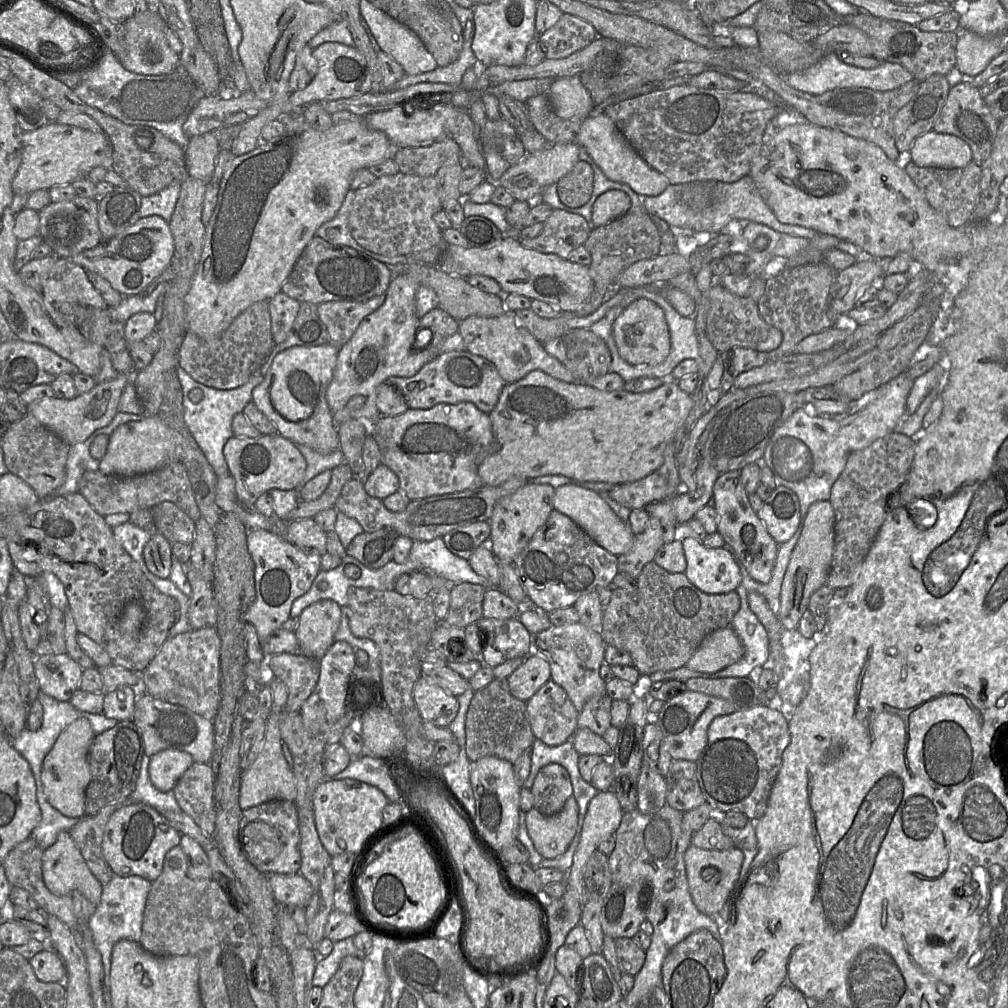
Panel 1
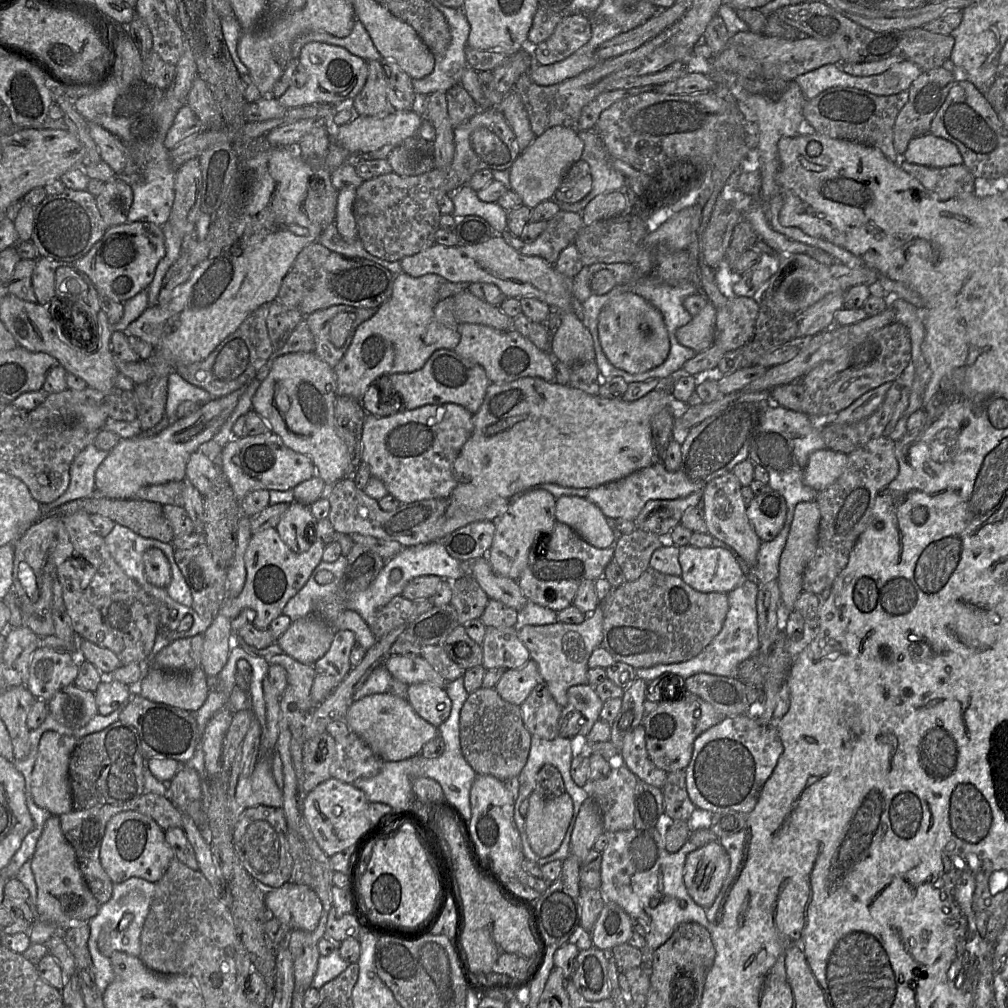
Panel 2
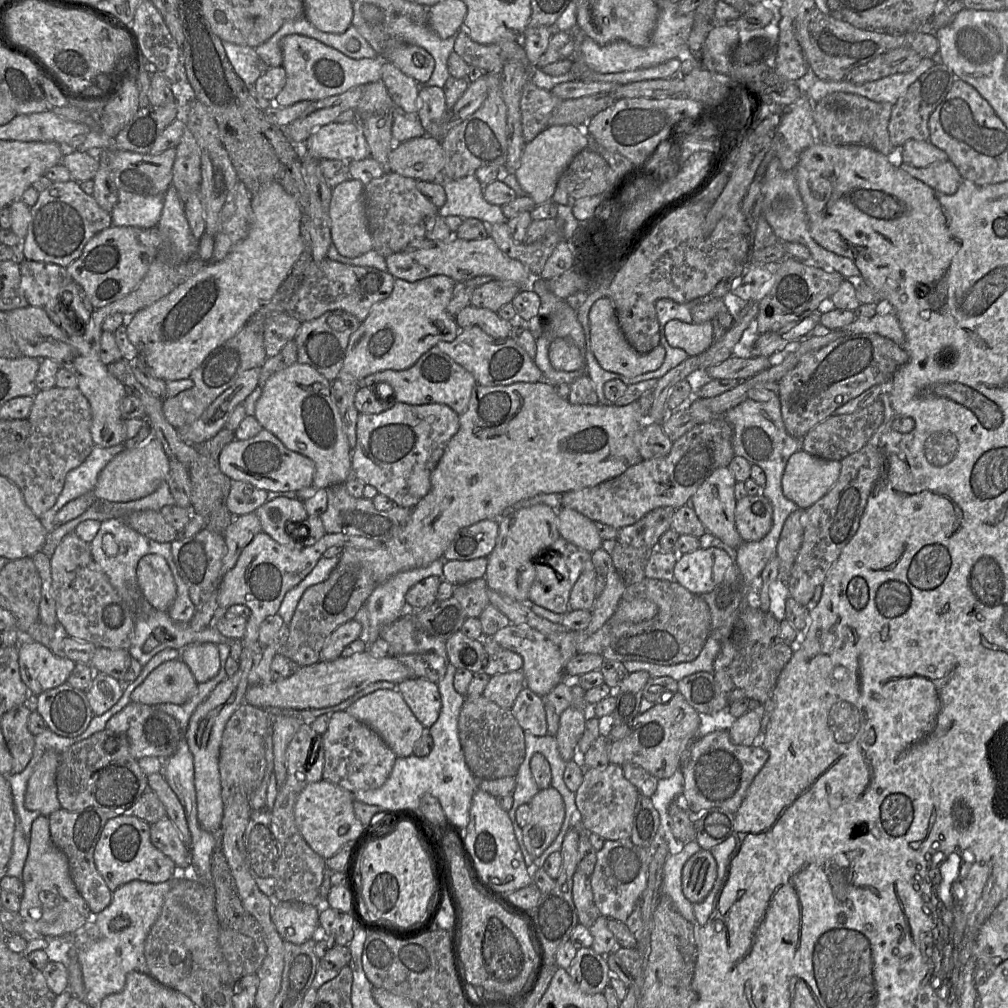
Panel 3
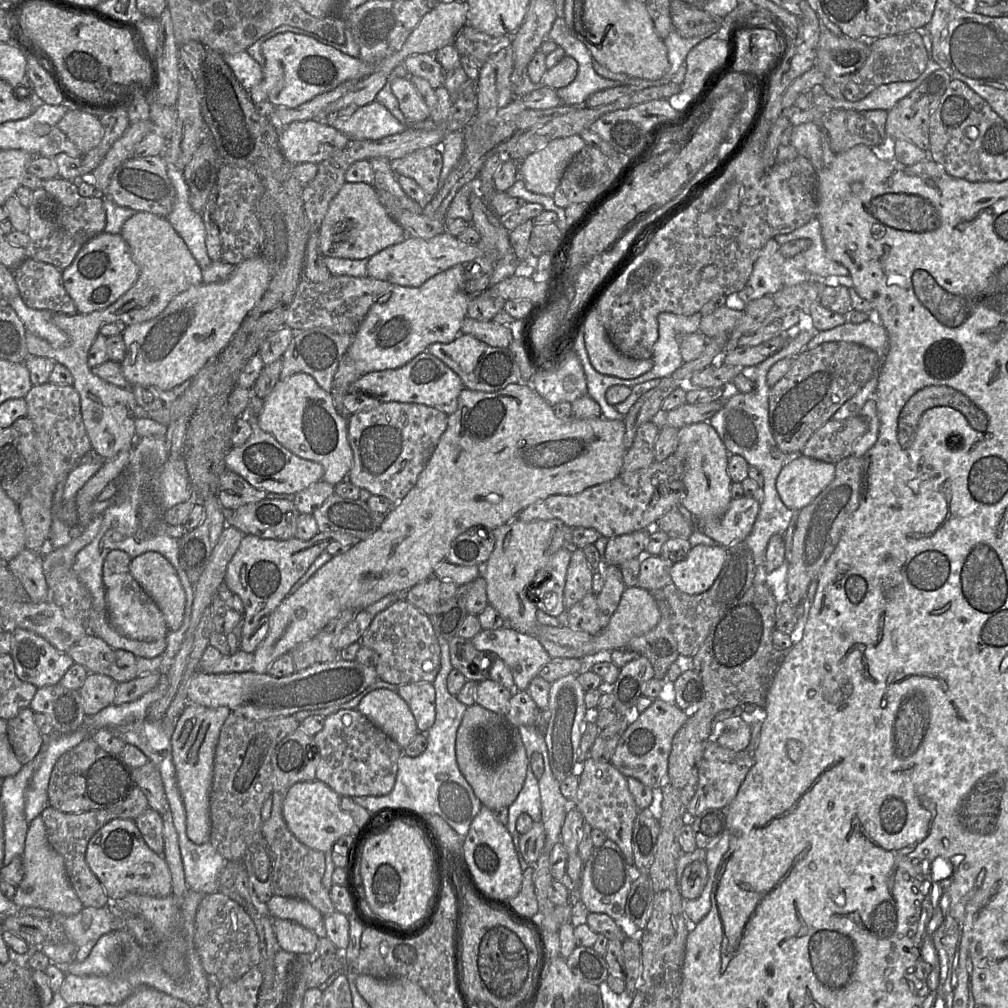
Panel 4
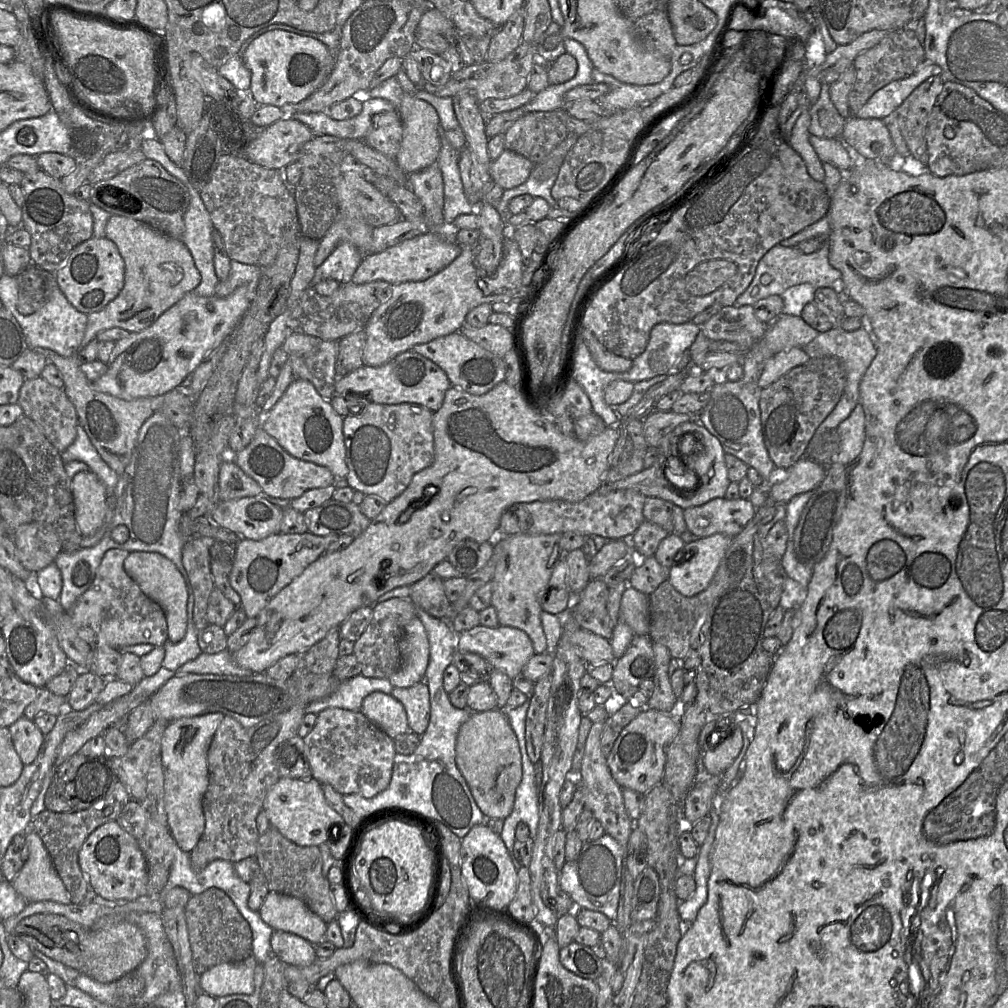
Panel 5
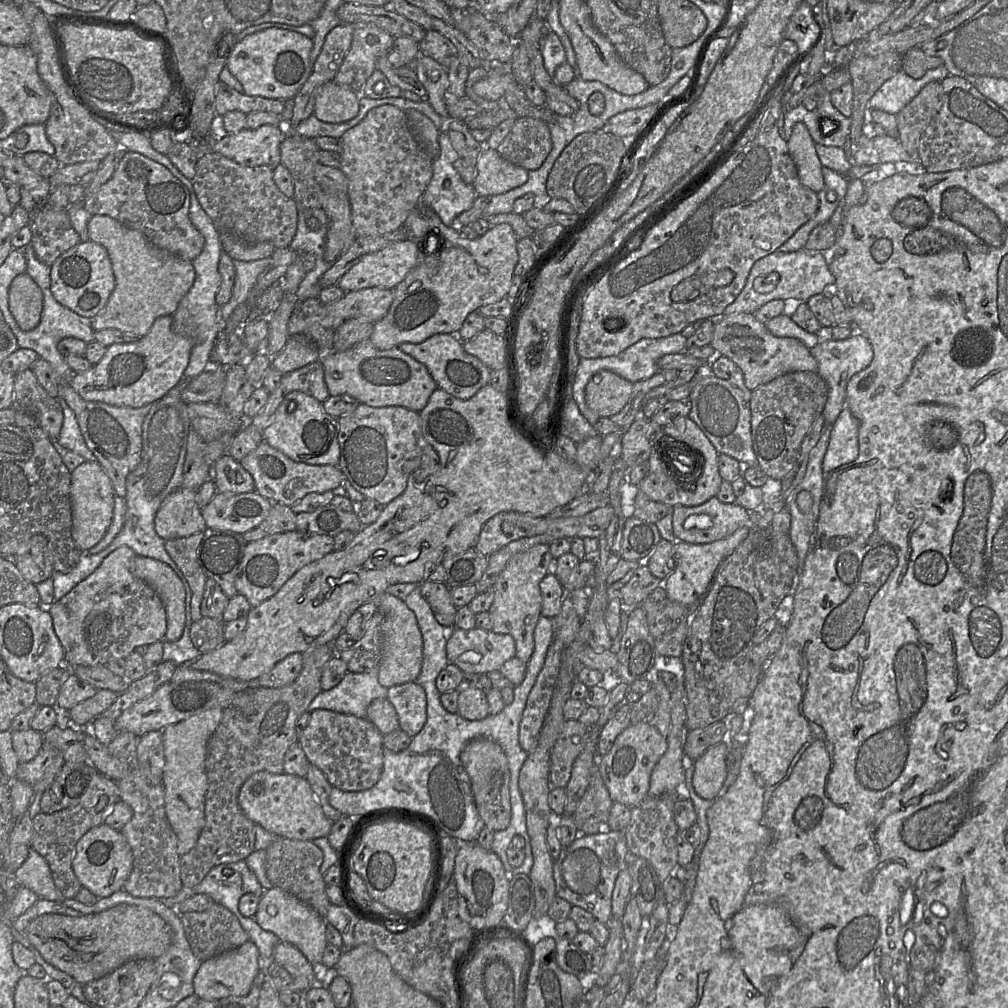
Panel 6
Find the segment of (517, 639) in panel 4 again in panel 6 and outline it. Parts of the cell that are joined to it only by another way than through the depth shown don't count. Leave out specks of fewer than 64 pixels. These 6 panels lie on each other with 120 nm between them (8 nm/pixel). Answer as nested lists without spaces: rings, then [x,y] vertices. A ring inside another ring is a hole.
[[[453,627],[448,631],[448,664],[456,665],[463,673],[498,671],[507,660],[515,657],[515,653],[515,641],[509,634],[479,628],[464,630]]]

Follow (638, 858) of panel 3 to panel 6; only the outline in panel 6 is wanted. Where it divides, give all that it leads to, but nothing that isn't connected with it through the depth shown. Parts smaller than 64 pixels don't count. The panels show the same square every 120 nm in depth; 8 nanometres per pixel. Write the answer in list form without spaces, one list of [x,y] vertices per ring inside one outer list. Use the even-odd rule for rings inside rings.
[[[624,831],[580,834],[571,845],[563,847],[553,862],[556,896],[590,912],[601,923],[611,918],[612,893],[619,872],[628,866],[628,846]]]

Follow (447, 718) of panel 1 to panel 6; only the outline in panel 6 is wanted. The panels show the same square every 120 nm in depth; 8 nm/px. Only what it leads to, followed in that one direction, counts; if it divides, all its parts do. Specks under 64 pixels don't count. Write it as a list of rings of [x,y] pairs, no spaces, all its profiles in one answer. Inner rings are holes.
[[[407,682],[388,688],[386,698],[396,710],[399,729],[412,738],[417,735],[427,720],[424,688],[416,682]]]

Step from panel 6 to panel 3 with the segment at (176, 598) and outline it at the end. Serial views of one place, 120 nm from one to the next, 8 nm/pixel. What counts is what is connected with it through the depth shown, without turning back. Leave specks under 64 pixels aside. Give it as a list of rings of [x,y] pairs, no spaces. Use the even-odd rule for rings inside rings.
[[[156,553],[143,556],[137,565],[138,586],[150,602],[161,611],[168,611],[173,604],[177,587],[165,558]]]

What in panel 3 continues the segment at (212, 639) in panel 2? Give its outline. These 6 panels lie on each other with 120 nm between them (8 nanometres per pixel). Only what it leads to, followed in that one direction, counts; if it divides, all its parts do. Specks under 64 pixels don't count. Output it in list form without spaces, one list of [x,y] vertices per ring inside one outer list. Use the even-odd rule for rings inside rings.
[[[196,642],[187,645],[180,657],[190,668],[197,683],[214,678],[220,670],[218,645],[212,642]]]

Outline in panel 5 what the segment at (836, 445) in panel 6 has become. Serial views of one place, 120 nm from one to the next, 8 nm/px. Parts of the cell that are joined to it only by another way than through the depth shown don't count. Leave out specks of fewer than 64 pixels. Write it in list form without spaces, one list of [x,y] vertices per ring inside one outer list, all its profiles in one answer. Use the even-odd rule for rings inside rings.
[[[858,403],[851,414],[836,428],[840,438],[838,451],[832,456],[832,463],[848,465],[861,453],[865,441],[865,414]]]

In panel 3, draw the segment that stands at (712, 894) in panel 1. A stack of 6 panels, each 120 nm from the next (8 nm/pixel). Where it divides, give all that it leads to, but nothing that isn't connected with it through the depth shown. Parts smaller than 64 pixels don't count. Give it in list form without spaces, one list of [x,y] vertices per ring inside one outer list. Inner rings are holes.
[[[701,849],[690,857],[682,870],[682,890],[693,904],[702,902],[717,878],[717,862],[710,850]]]

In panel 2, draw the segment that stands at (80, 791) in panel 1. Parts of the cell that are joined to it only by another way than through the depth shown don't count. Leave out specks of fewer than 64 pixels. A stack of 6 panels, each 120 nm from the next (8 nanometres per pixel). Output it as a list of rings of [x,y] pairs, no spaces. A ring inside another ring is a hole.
[[[54,731],[43,733],[39,740],[38,753],[31,773],[31,796],[38,807],[48,811],[51,815],[60,816],[74,810],[68,765],[78,740],[71,735],[59,734]]]

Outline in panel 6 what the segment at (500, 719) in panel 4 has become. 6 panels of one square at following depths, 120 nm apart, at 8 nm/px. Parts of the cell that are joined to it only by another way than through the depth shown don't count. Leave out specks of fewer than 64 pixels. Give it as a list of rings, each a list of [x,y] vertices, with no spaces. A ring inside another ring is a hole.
[[[476,738],[464,747],[460,760],[469,776],[474,802],[485,827],[495,832],[506,829],[511,819],[511,804],[510,770],[504,750],[491,739]]]

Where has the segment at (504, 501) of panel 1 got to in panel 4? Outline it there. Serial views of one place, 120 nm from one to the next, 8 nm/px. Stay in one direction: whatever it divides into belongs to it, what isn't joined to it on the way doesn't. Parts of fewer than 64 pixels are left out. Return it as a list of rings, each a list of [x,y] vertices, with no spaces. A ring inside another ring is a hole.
[[[515,518],[494,530],[495,547],[480,576],[487,584],[488,604],[498,611],[505,626],[536,637],[538,607],[532,599],[531,586],[551,556],[567,545],[569,528],[559,519],[524,522]]]

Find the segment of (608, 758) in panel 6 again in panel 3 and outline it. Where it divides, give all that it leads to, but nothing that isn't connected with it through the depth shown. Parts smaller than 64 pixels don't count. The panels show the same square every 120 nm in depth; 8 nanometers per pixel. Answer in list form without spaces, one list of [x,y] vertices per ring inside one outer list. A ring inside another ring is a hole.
[[[677,692],[669,699],[666,703],[655,703],[653,707],[651,707],[648,711],[646,711],[643,714],[639,714],[636,716],[633,721],[630,723],[630,733],[624,737],[621,740],[613,741],[609,745],[609,762],[610,764],[616,764],[622,766],[625,763],[634,763],[640,767],[642,767],[644,770],[646,770],[651,775],[655,776],[658,780],[660,779],[667,779],[670,778],[678,769],[680,769],[680,759],[682,753],[685,751],[686,748],[688,748],[693,743],[693,741],[699,737],[698,732],[699,728],[702,722],[702,716],[705,716],[706,714],[699,714],[691,705],[689,705],[685,699],[685,697],[680,693]]]

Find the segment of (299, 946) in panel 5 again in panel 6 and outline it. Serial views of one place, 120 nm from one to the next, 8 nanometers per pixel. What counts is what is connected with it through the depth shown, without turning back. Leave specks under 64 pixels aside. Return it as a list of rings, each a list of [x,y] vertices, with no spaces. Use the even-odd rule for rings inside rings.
[[[279,941],[274,947],[272,959],[294,977],[297,991],[293,992],[306,992],[316,984],[313,966],[294,945]]]

